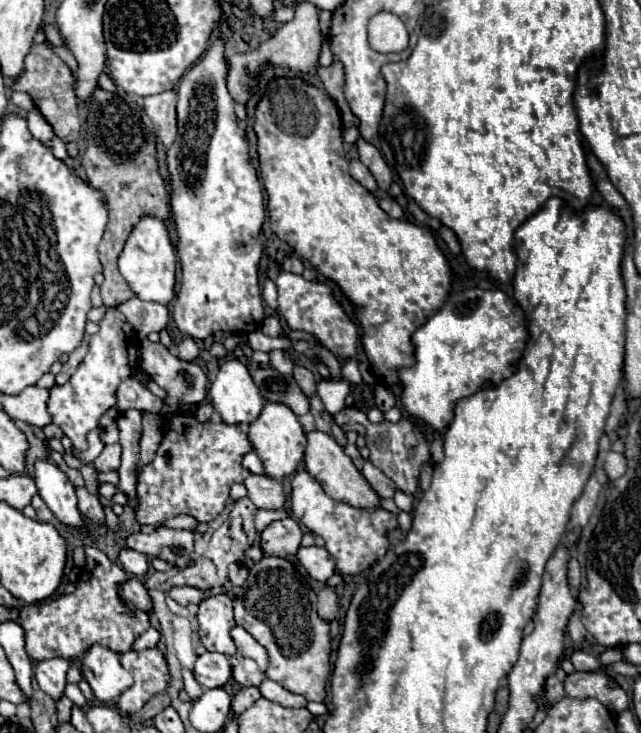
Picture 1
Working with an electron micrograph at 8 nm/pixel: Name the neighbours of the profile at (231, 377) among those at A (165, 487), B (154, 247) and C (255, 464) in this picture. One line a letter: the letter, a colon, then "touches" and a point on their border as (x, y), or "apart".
A: touches (227, 422)
B: apart
C: apart

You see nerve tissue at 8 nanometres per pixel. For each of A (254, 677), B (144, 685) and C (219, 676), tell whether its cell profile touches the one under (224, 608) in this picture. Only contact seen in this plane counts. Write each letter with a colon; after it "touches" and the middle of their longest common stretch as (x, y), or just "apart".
A: touches (233, 640)
B: apart
C: touches (220, 652)

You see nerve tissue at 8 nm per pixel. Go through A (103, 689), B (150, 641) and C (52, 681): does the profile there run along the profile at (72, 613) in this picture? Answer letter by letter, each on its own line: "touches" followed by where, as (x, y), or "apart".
A: touches (103, 647)
B: touches (140, 635)
C: touches (51, 658)

